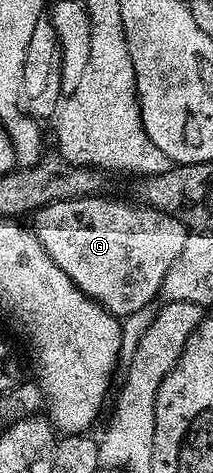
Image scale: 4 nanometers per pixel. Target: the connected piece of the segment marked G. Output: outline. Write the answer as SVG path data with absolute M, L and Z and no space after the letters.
M101 195L86 196L83 200L65 200L52 202L39 208L33 217L32 230L46 253L72 278L89 300L94 300L101 308L113 316L125 318L136 310L151 307L162 291L164 274L172 270L172 262L180 258L186 249L188 230L175 216L157 212L154 208L139 206L137 203L121 204L118 200L102 200Z

